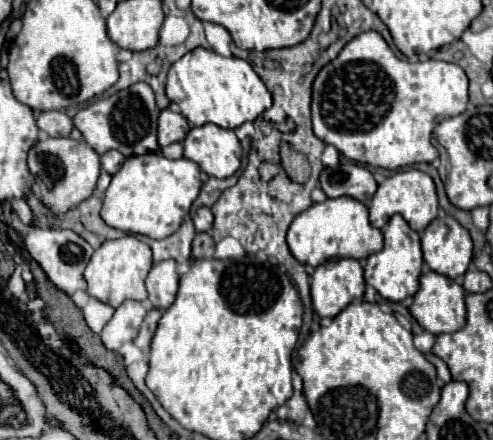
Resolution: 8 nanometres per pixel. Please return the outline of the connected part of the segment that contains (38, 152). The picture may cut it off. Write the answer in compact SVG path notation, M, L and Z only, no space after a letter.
M45 138L31 148L29 170L35 176L35 184L43 196L43 202L53 212L63 214L93 194L101 172L101 162L99 154L87 142L77 142L73 138Z

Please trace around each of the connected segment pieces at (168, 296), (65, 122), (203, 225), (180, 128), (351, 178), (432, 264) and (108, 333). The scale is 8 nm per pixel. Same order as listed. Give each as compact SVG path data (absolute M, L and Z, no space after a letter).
M163 260L155 264L145 280L149 292L149 304L159 310L167 310L177 296L179 274L175 270L175 260Z
M45 110L37 114L37 126L49 136L69 136L73 122L61 110Z
M199 208L193 216L193 222L195 222L195 230L197 232L209 232L211 226L213 226L213 214L209 208Z
M165 108L159 116L159 146L183 142L189 132L189 122L183 114Z
M343 162L337 170L325 168L321 172L321 188L329 198L351 196L359 202L369 202L377 190L377 182L365 166Z
M451 216L433 220L423 232L421 246L429 268L447 278L463 276L473 254L469 232Z
M127 300L123 302L113 318L107 322L107 326L101 332L101 340L109 350L119 350L125 342L135 340L135 336L139 334L139 328L145 320L147 308L141 302L135 300Z

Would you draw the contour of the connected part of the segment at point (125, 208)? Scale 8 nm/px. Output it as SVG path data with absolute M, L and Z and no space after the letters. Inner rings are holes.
M155 152L143 156L129 156L121 170L111 178L111 184L103 196L101 216L111 228L127 234L145 234L149 238L171 236L189 214L191 204L201 192L201 170L187 158L169 160Z

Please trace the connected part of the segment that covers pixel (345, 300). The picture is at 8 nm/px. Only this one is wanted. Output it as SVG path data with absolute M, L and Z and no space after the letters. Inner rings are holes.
M353 258L325 262L311 276L313 308L321 318L337 316L347 304L363 298L363 292L363 268Z

